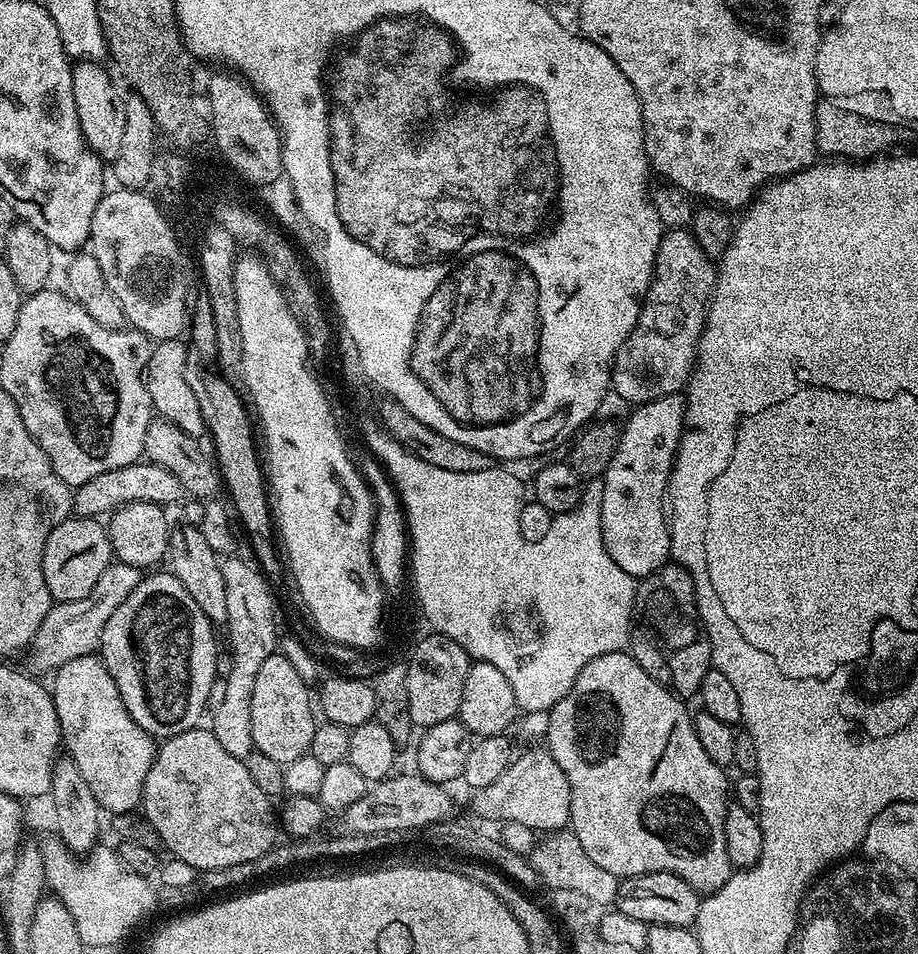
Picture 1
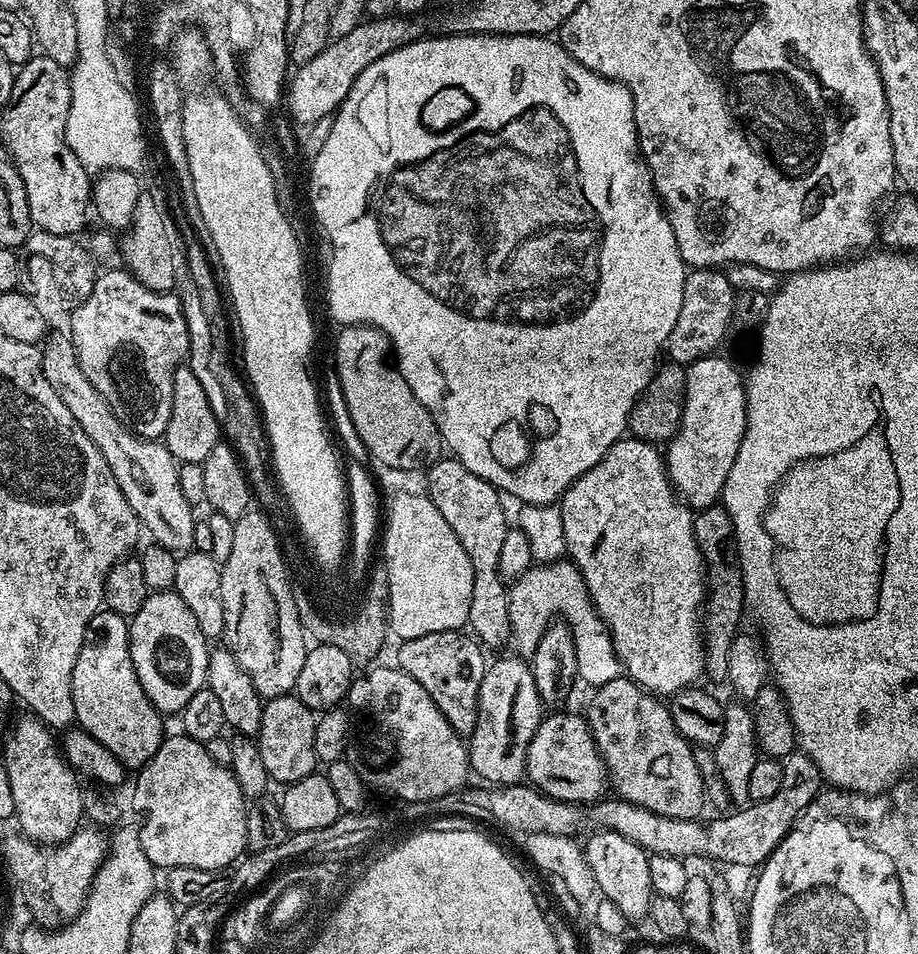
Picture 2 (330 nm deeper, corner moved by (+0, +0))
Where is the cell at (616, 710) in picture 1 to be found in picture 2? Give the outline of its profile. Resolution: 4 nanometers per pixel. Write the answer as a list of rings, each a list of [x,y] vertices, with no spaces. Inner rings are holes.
[[[620,675],[616,680],[611,680],[599,685],[595,689],[592,701],[588,704],[586,719],[588,728],[592,731],[592,741],[596,743],[596,751],[600,753],[606,769],[610,788],[617,792],[621,801],[637,804],[640,808],[650,810],[659,816],[671,820],[695,820],[706,807],[702,778],[695,766],[693,745],[689,744],[676,728],[672,720],[669,705],[661,697],[647,692],[627,675]]]

